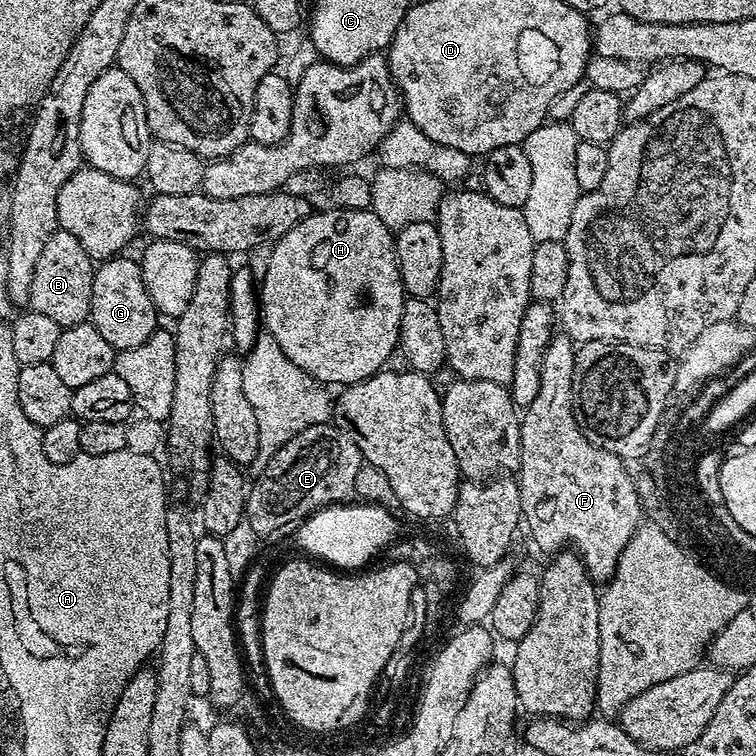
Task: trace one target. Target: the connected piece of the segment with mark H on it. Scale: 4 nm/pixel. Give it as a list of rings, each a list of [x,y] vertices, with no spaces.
[[[329,207],[327,211],[313,211],[312,215],[305,218],[304,221],[298,221],[284,237],[271,245],[268,265],[258,284],[259,309],[262,313],[263,327],[272,335],[274,342],[278,342],[278,346],[282,346],[282,354],[286,354],[286,358],[290,358],[290,362],[294,362],[294,366],[298,366],[325,386],[333,386],[332,384],[347,386],[370,379],[375,372],[381,371],[387,365],[384,363],[391,358],[392,352],[394,356],[400,342],[402,310],[404,309],[406,293],[402,286],[402,278],[396,261],[394,232],[387,228],[371,210],[363,212],[362,210],[342,210],[341,208]]]

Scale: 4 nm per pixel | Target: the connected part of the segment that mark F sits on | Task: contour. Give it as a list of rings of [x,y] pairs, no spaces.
[[[563,334],[553,335],[544,359],[542,386],[538,390],[538,398],[534,398],[534,402],[530,402],[530,406],[523,409],[520,422],[522,450],[518,469],[518,483],[522,498],[520,515],[526,532],[528,528],[533,542],[542,551],[557,554],[571,546],[583,560],[593,580],[607,582],[616,573],[616,567],[630,538],[637,528],[641,527],[641,502],[637,481],[628,473],[629,465],[609,450],[595,445],[580,428],[577,409],[574,407],[577,349],[577,345],[570,337]]]

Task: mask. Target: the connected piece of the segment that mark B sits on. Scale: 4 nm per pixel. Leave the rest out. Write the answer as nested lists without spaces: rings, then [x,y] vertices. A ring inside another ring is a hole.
[[[56,231],[46,238],[42,255],[34,266],[34,283],[30,286],[30,308],[47,314],[61,328],[85,323],[92,310],[92,274],[94,261],[82,250],[82,242],[69,232]]]

